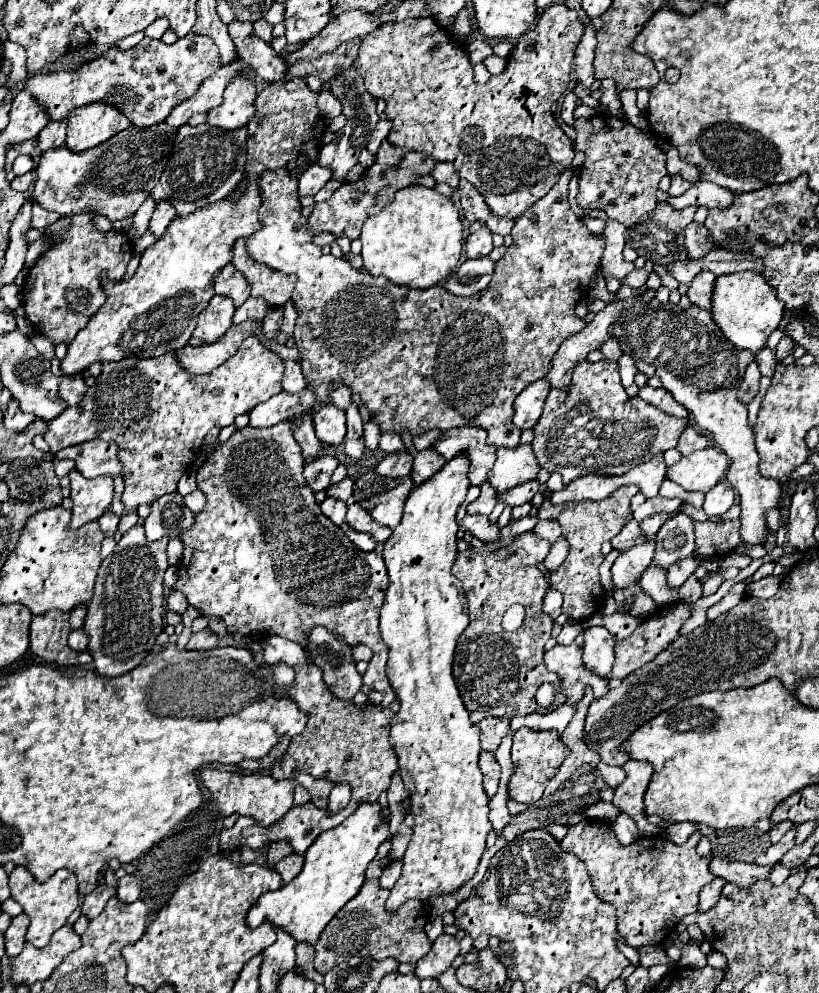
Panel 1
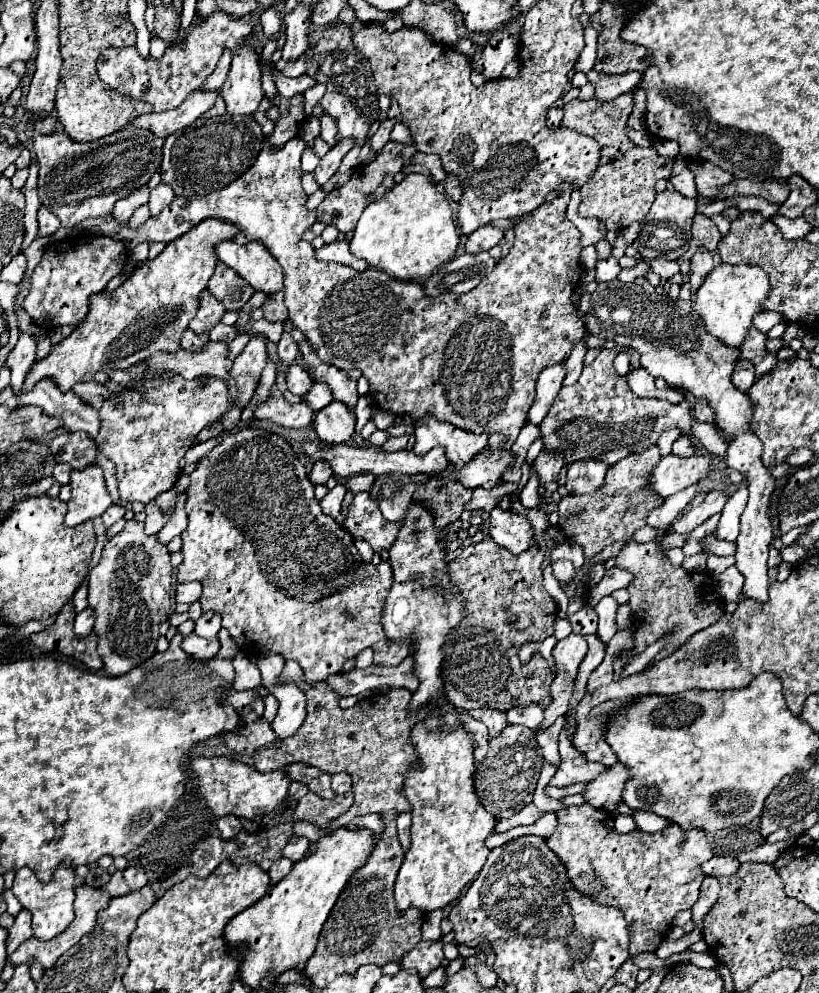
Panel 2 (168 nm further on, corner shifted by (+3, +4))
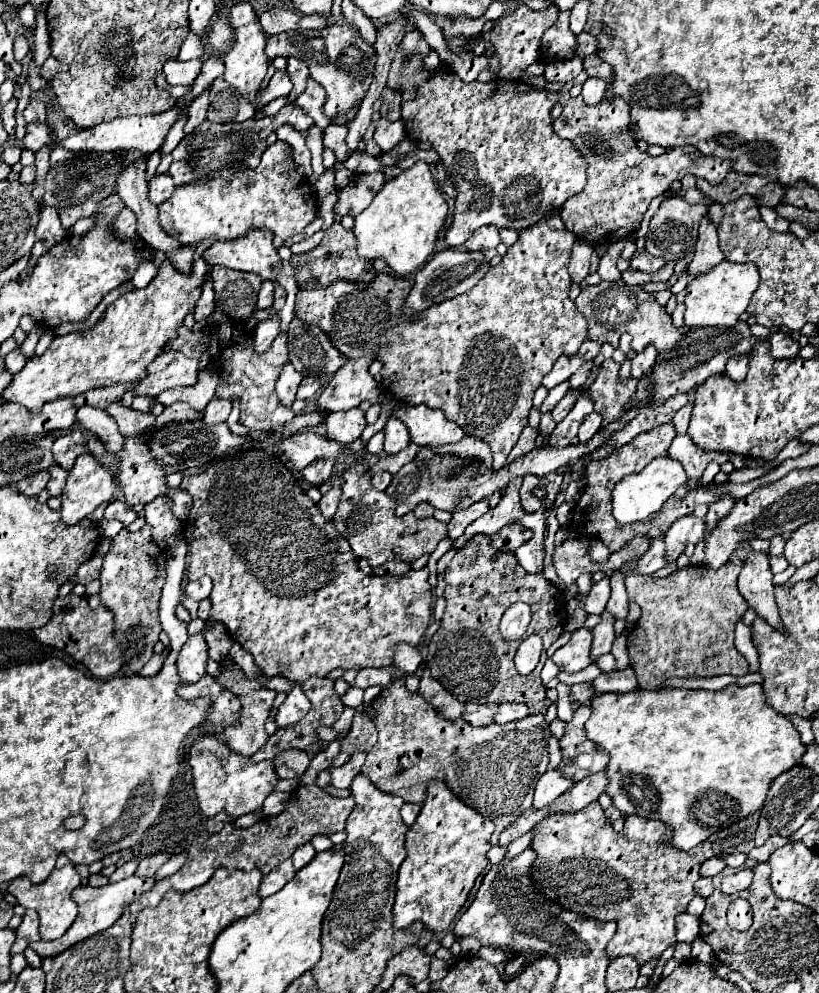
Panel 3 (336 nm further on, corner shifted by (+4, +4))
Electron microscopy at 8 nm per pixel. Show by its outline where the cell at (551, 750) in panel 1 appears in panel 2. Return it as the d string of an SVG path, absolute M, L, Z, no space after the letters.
M558 718L546 732L540 732L538 734L538 746L542 748L544 762L548 762L548 764L558 764L560 762L558 736L560 736L562 726L564 726L564 718Z

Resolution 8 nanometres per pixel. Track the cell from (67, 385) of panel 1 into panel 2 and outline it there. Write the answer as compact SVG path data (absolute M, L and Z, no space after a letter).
M90 380L90 382L80 382L80 384L76 384L72 390L74 390L82 400L86 400L90 406L94 406L96 410L102 408L106 396L112 398L112 392L110 392L106 386L94 382L94 380Z

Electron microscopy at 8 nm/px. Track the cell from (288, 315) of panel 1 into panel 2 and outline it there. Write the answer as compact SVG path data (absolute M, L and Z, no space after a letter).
M290 320L284 322L284 334L282 334L280 342L278 342L278 358L280 358L280 362L282 362L282 372L284 372L284 376L286 376L288 368L290 368L292 364L296 364L296 358L298 358L298 344L296 344L296 342L292 340L292 336L290 336L292 326L294 326L294 324L292 324Z

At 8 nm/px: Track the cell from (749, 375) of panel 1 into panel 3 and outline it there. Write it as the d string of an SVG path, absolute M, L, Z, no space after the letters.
M733 356L733 358L727 362L725 374L727 374L731 380L741 382L741 380L745 380L745 376L747 376L747 368L749 368L749 358L747 358L747 356Z

